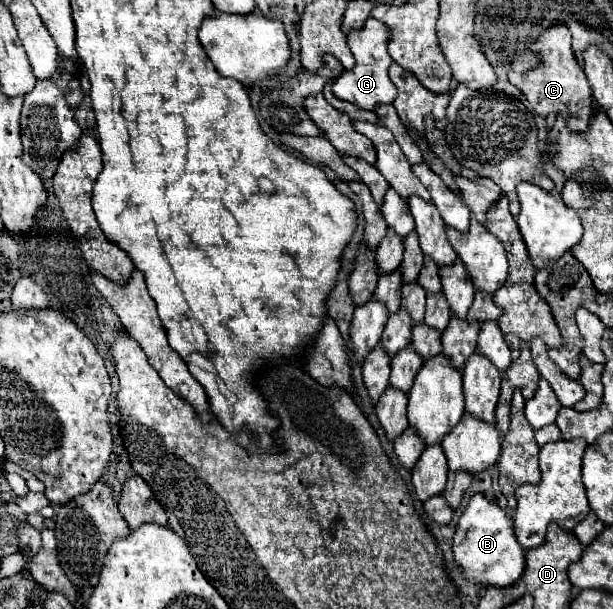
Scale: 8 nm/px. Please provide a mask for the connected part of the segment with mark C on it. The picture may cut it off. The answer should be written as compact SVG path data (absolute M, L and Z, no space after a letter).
M554 23L550 29L546 29L542 35L538 35L538 39L532 41L528 45L528 49L540 59L538 67L534 67L528 73L508 71L510 83L526 95L526 99L530 101L530 105L534 107L534 111L538 115L552 119L560 111L566 111L566 113L570 113L570 123L568 123L570 129L586 131L586 127L590 123L590 113L594 111L592 91L590 91L590 83L588 83L582 67L578 65L578 61L572 53L570 31L566 31L566 27L562 27L562 23Z

